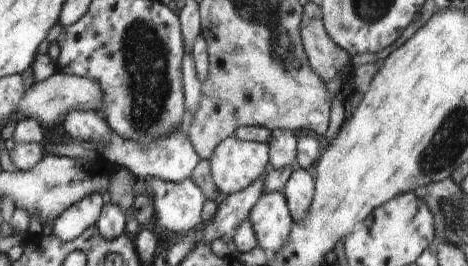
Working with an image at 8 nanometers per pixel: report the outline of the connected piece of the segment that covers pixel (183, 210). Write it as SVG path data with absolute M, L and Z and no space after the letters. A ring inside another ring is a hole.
M135 176L132 185L134 194L146 195L153 202L153 226L164 228L174 234L184 234L191 231L196 224L201 222L201 212L207 201L205 194L194 184L191 177L180 182L168 182L156 177L138 178Z

